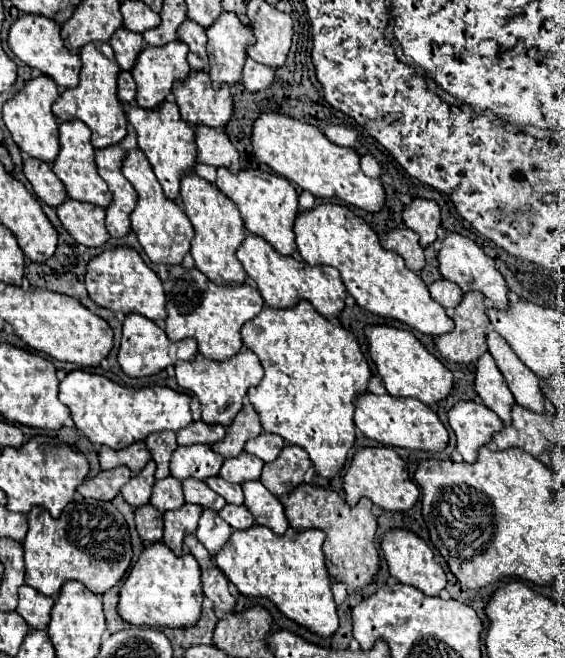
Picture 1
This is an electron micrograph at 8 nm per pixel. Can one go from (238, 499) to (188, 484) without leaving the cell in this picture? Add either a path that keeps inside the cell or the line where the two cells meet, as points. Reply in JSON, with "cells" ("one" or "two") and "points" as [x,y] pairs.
{"cells":"two","points":[[206,482],[206,485],[208,485],[208,487],[210,487],[212,491],[218,493],[218,495],[221,495],[227,501],[227,504]]}

